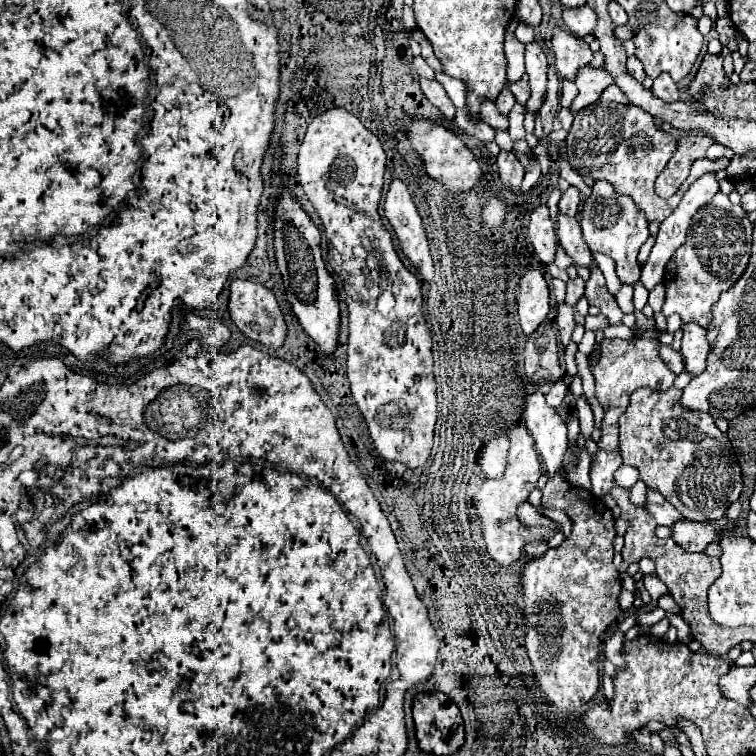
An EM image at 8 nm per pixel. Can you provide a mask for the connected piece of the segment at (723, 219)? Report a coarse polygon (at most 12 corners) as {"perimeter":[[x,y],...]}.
{"perimeter":[[718,192],[666,266],[666,318],[710,324],[752,222]]}

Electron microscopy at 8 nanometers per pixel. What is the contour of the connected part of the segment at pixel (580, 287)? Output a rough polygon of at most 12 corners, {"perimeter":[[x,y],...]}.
{"perimeter":[[568,280],[566,304],[574,306],[584,294],[584,280]]}

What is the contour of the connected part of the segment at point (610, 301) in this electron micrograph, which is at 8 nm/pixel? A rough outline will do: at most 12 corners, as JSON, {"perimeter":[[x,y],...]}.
{"perimeter":[[600,268],[590,270],[586,298],[610,320],[622,324],[624,314],[608,292]]}

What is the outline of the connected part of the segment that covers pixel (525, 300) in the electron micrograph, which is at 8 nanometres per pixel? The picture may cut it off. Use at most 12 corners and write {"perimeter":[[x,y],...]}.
{"perimeter":[[528,270],[518,284],[518,316],[532,334],[550,310],[542,270]]}

